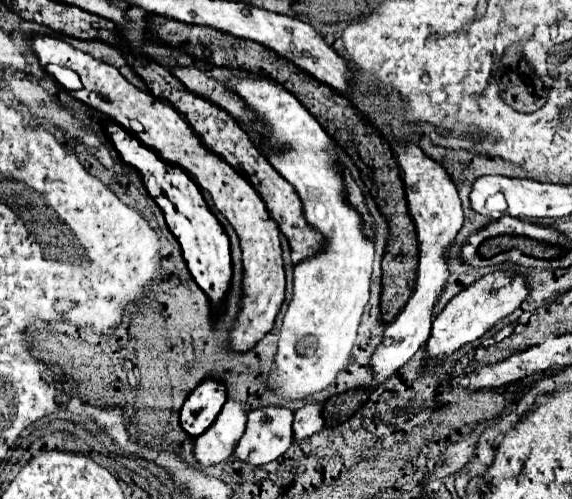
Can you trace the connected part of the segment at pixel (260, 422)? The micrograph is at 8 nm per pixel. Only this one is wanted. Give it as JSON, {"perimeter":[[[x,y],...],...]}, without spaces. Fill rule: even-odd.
{"perimeter":[[[283,406],[251,410],[245,436],[233,454],[253,466],[277,460],[293,444],[293,416],[295,412]]]}

